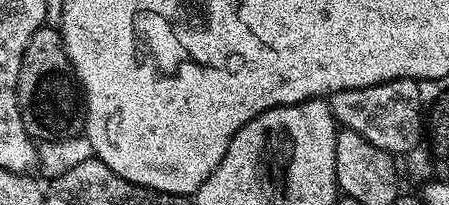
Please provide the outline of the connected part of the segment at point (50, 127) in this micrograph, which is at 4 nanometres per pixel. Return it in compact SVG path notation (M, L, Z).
M41 26L30 34L30 42L26 42L18 70L16 101L22 126L33 141L65 140L85 131L86 97L64 49L64 40L55 27Z

